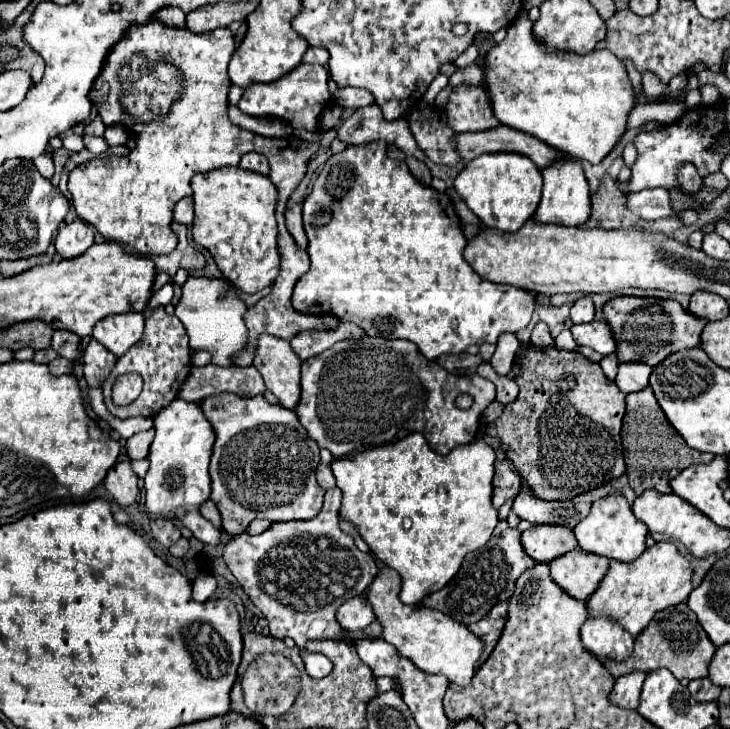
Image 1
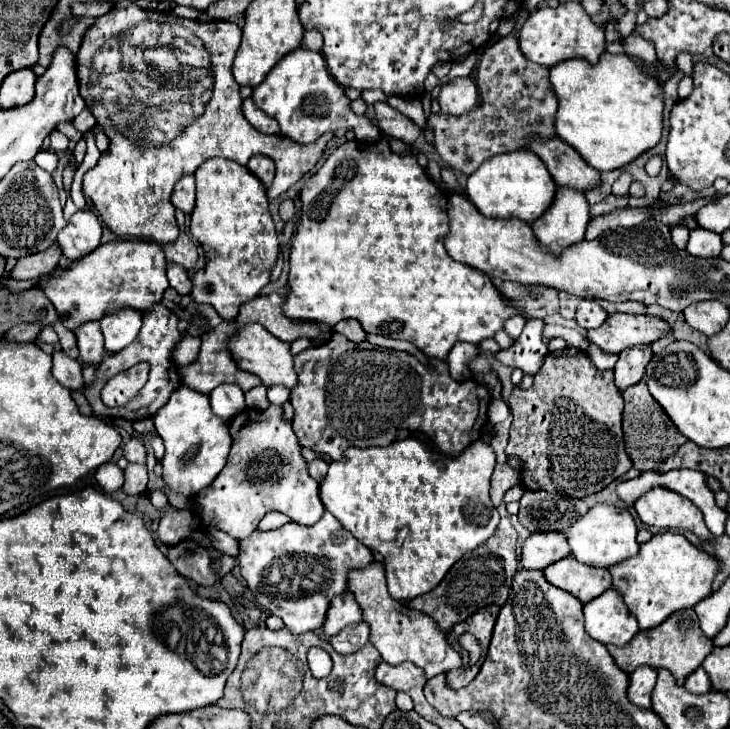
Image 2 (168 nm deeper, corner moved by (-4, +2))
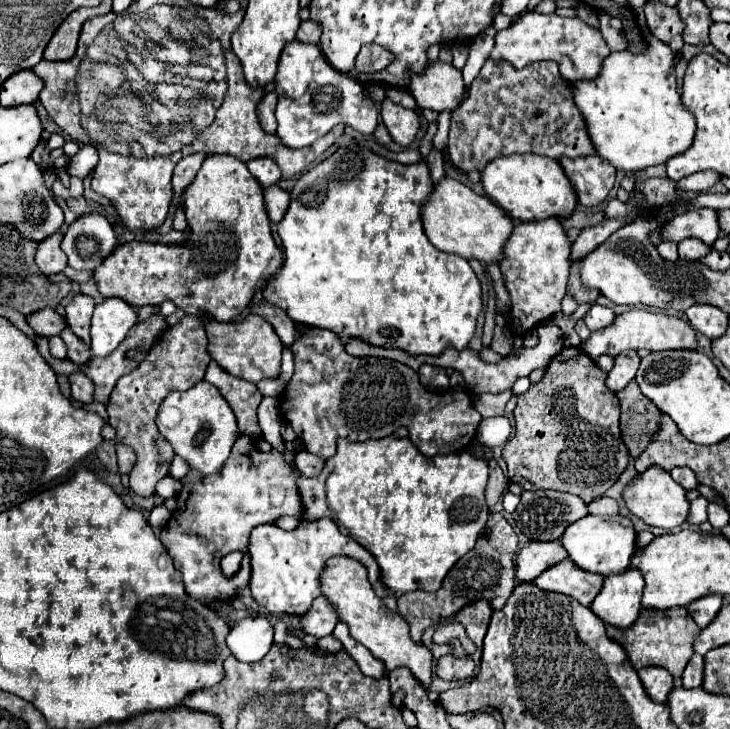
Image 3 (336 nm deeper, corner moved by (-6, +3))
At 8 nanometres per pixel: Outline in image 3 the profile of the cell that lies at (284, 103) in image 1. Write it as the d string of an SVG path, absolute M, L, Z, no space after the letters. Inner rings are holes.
M294 39L284 47L276 73L276 93L276 135L290 149L308 147L338 123L350 125L364 135L372 135L378 125L376 103L364 95L364 85L350 75L334 71L318 45L310 47L310 43L298 43Z

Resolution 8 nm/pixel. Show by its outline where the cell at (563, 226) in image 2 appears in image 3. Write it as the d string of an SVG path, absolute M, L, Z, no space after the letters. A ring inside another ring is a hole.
M546 219L536 223L518 223L502 249L500 271L510 295L510 311L504 313L508 325L516 335L522 335L538 323L554 317L560 311L560 301L566 295L570 273L570 241L560 219Z

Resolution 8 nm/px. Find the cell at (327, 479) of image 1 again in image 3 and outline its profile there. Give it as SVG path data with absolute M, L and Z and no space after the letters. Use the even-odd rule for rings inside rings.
M298 451L294 461L296 461L298 471L300 471L304 477L314 477L314 475L318 475L318 473L322 471L322 467L324 467L324 459L320 459L320 457L316 457L316 455L308 453L308 451Z

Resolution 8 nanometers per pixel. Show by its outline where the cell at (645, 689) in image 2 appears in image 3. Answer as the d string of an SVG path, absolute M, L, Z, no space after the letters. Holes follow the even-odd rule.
M644 667L638 671L648 695L656 703L664 703L668 699L668 693L674 687L674 677L664 667Z

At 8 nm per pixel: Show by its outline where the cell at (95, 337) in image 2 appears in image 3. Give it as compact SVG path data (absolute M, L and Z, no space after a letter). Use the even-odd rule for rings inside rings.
M78 293L76 297L72 297L72 301L64 307L64 317L68 327L84 341L90 343L90 317L94 311L94 299Z

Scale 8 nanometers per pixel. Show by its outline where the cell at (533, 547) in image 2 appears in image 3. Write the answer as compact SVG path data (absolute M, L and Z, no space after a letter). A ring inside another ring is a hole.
M530 541L516 559L516 583L532 583L540 573L550 569L552 565L564 561L566 549L554 541L554 543L540 543Z

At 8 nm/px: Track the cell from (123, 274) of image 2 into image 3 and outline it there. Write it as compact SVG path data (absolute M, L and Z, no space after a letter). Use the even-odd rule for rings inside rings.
M210 155L204 159L194 183L184 191L182 209L188 221L188 239L182 244L148 243L130 241L118 245L116 251L104 259L104 263L94 271L94 281L102 297L124 299L132 307L160 305L170 299L178 309L198 317L212 317L220 323L230 323L242 315L256 291L264 289L266 281L282 267L282 251L276 247L270 219L264 209L262 185L250 175L248 167L228 155Z

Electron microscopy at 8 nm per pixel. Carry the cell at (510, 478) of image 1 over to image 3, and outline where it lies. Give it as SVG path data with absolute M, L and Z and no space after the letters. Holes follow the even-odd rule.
M494 459L488 461L488 467L490 467L490 473L488 473L488 485L486 485L484 495L486 495L488 507L492 507L502 497L504 487L506 487L506 479L504 479L504 473L502 473L502 469L498 467L498 463Z

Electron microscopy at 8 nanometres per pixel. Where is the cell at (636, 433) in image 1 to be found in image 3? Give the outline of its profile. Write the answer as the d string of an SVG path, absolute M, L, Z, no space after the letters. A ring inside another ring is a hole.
M630 381L622 391L616 393L620 399L620 429L622 439L630 451L632 457L638 457L648 443L652 441L652 435L656 433L656 427L660 425L660 411L650 399L646 399L638 387L638 383Z

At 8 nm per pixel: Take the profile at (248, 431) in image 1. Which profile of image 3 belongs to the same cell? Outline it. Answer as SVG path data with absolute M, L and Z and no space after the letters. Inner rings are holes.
M240 435L232 447L226 467L214 475L198 475L190 471L182 479L182 491L176 495L176 511L160 533L178 571L184 577L186 593L204 605L226 603L250 583L248 539L256 525L276 523L282 515L302 513L302 503L296 487L296 469L284 461L280 451L262 453L256 449L254 439ZM232 551L244 553L244 563L234 579L220 575L220 559Z

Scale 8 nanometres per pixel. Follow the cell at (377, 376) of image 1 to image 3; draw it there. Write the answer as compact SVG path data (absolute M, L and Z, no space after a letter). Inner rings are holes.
M308 329L298 335L298 339L290 345L294 353L294 375L280 395L280 411L282 417L292 425L298 439L304 443L304 449L328 459L336 453L336 441L340 437L348 441L366 441L380 439L392 435L396 427L406 427L410 431L410 439L424 455L438 453L456 453L468 449L468 445L476 439L476 429L482 421L482 415L472 405L470 391L448 389L444 393L428 391L420 385L418 373L406 367L404 363L396 363L390 359L370 357L358 359L344 351L344 345L336 337L336 333L326 329Z

